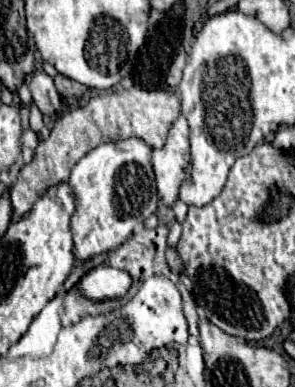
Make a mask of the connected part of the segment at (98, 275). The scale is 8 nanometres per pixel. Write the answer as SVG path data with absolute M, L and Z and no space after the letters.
M102 264L84 274L76 288L84 298L92 302L118 300L124 298L132 288L132 276L126 270L116 270L114 266Z

